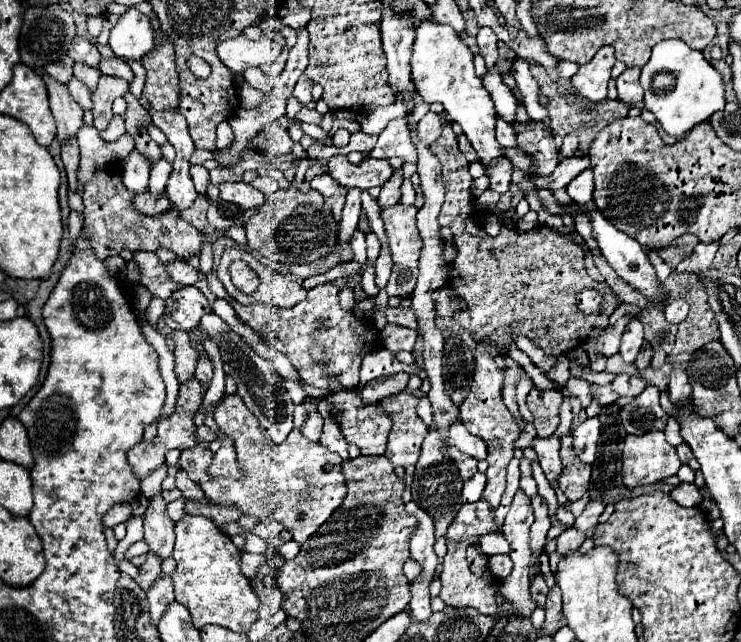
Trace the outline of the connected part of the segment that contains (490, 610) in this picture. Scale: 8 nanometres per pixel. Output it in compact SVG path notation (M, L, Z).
M477 537L465 539L459 543L447 541L447 555L441 569L441 591L439 597L451 607L473 607L483 615L495 615L497 603L493 597L493 577L477 577L469 571L465 551L471 543L477 543Z

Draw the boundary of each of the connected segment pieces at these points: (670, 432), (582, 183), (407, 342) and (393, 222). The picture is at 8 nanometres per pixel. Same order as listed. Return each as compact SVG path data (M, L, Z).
M670 417L667 421L666 428L664 430L666 440L669 444L677 447L683 442L683 438L680 435L680 426L676 418Z
M585 169L583 173L579 173L569 185L567 185L567 193L573 199L573 203L577 205L587 205L591 201L591 193L593 193L593 173L589 169Z
M387 323L386 327L380 332L382 345L393 353L399 351L413 352L417 333L409 327L401 327L395 323Z
M393 205L381 211L381 219L385 223L385 231L387 231L387 241L389 241L389 249L391 249L391 257L393 257L393 271L389 277L389 283L385 287L385 291L389 295L399 295L399 297L407 297L413 293L415 281L417 281L417 261L419 261L419 251L421 251L421 237L415 225L415 215L417 215L417 207L415 205Z

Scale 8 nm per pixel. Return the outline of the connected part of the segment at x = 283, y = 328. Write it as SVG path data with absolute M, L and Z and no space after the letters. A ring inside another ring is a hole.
M331 283L309 289L307 297L293 309L269 307L269 305L241 305L231 301L237 315L247 321L253 329L261 329L263 337L281 353L289 357L293 367L299 371L303 383L327 389L331 381L339 381L345 388L359 385L361 361L365 355L377 349L377 327L371 317L357 317L353 311L345 311L337 301L337 289ZM313 345L323 345L327 359L317 363L311 357Z

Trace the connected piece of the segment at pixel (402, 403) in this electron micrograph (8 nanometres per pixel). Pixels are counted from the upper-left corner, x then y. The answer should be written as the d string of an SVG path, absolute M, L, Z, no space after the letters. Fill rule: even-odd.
M397 393L391 399L377 403L377 409L385 411L393 421L385 457L395 467L415 465L419 459L421 443L429 433L423 419L417 417L415 405L417 405L415 397L411 397L411 395L407 397L405 393Z

